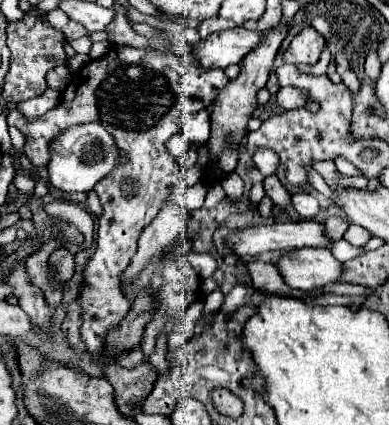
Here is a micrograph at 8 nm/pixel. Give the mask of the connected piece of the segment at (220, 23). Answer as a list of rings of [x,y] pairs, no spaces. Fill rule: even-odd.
[[[214,16],[214,18],[208,18],[204,20],[200,26],[198,26],[198,32],[200,32],[200,38],[204,38],[206,34],[212,34],[212,32],[218,32],[218,30],[226,30],[226,28],[234,28],[236,24],[230,22],[230,20],[224,20],[220,16]]]

